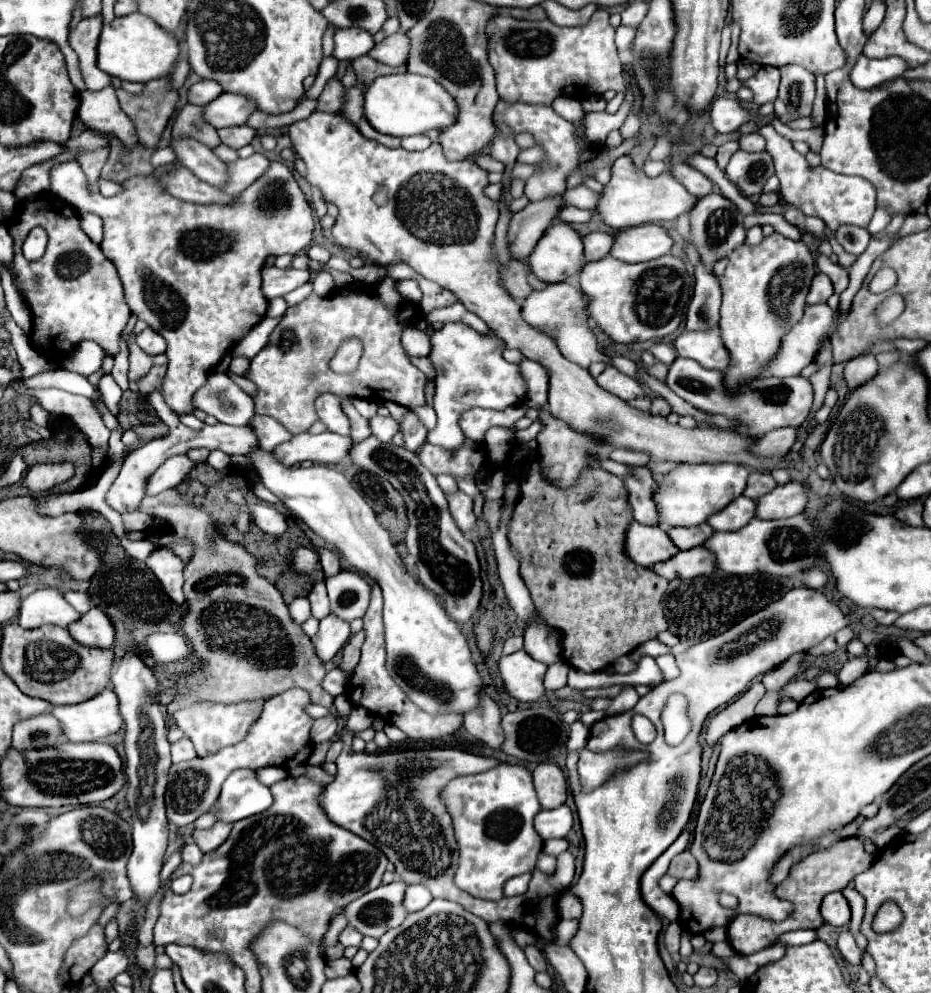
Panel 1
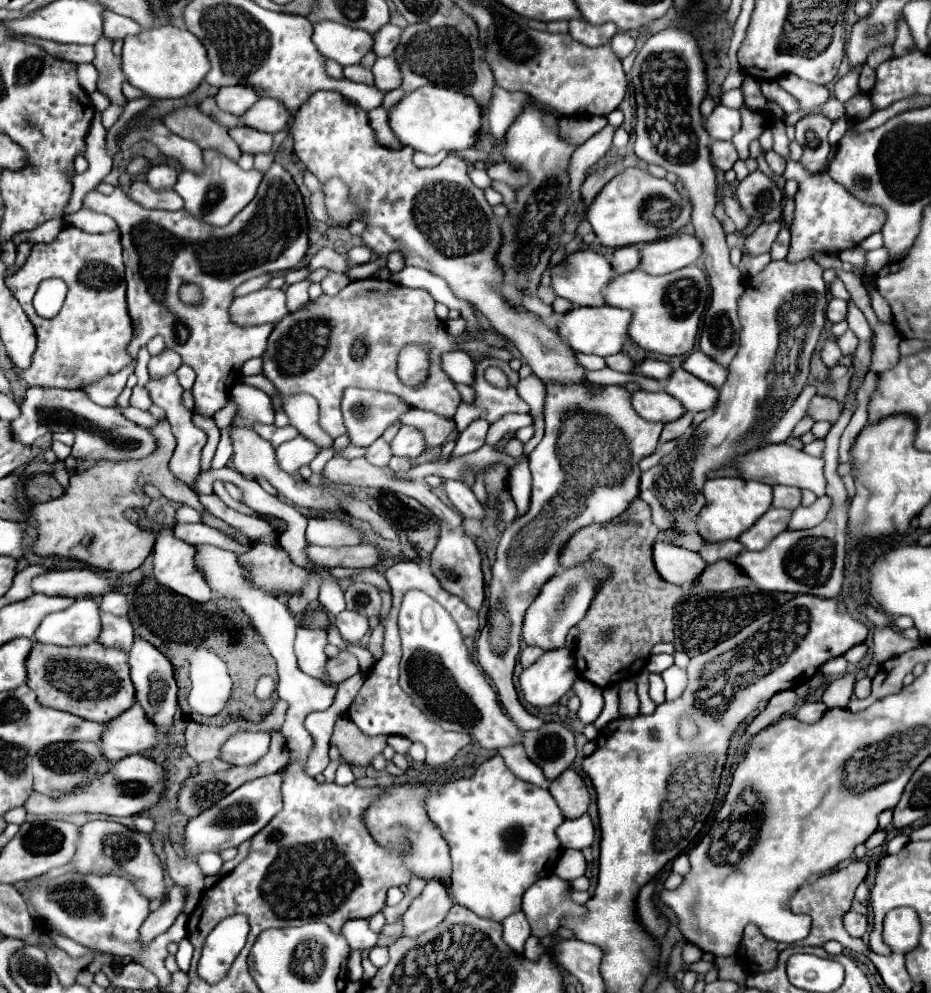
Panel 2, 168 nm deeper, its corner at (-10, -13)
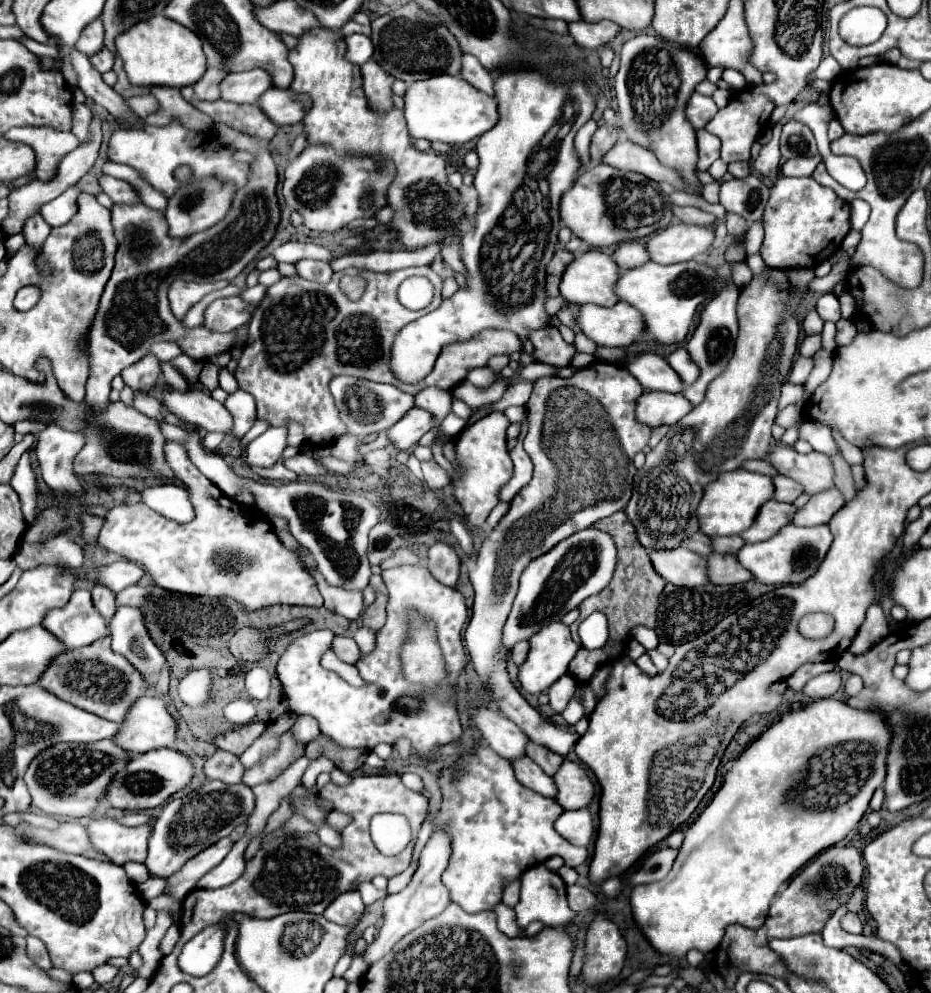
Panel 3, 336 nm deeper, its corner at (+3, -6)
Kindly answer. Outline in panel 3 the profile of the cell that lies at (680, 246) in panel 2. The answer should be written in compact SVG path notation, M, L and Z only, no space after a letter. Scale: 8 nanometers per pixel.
M677 224L669 226L659 234L647 238L645 246L653 262L657 264L677 264L693 260L699 254L705 254L713 244L715 234L701 226Z

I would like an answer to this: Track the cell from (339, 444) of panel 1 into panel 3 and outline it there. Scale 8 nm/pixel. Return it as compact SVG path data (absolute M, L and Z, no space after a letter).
M269 428L265 434L255 438L247 446L247 462L259 468L271 468L279 458L281 452L287 448L287 428Z

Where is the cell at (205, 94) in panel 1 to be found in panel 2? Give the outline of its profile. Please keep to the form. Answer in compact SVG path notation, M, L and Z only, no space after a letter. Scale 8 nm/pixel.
M244 85L222 87L216 95L220 109L224 109L228 113L236 113L238 117L242 117L258 99L260 99L258 93L252 87L244 87Z

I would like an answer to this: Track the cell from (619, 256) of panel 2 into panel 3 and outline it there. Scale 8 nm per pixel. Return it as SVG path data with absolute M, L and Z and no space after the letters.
M623 242L617 246L613 260L619 266L619 270L623 272L623 270L637 268L637 266L649 262L649 254L641 242Z

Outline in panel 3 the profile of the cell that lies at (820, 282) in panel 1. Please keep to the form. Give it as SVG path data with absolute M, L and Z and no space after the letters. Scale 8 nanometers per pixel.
M823 294L817 300L817 312L823 320L831 320L837 322L841 318L841 310L839 310L839 300L835 294Z

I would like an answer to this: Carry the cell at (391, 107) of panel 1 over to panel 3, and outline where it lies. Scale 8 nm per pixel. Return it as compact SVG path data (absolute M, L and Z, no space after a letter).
M435 76L429 80L413 82L405 92L403 114L407 120L407 130L413 140L425 138L429 142L445 142L445 144L465 144L473 138L479 138L491 126L495 126L497 100L479 92L477 88L463 82L459 76Z

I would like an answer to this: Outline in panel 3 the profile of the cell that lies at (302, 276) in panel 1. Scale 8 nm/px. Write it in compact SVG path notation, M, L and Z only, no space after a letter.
M241 296L219 298L207 306L203 324L213 332L231 332L243 324L249 324L253 308L255 306L245 302Z

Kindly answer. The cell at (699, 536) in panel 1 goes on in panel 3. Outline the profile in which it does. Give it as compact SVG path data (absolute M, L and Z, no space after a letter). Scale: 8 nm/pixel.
M727 536L727 538L711 538L713 550L729 550L729 552L719 552L719 554L737 554L737 550L743 546L741 536Z

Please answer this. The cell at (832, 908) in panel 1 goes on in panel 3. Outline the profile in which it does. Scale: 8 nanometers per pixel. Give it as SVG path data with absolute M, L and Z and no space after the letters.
M847 912L847 914L841 918L841 928L843 928L845 932L851 932L851 934L861 934L863 924L861 924L861 920L859 920L857 914Z

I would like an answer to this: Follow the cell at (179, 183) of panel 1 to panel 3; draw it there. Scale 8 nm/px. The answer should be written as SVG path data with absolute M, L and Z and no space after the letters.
M101 176L99 184L103 192L113 200L113 204L139 204L141 202L135 188L123 180L117 180L113 176Z

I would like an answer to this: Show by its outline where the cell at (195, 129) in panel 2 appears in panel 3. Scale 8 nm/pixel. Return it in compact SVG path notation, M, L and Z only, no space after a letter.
M143 94L143 96L129 98L127 104L129 104L141 118L147 118L149 114L153 114L153 112L159 110L159 102L157 102L157 98L151 96L151 94Z

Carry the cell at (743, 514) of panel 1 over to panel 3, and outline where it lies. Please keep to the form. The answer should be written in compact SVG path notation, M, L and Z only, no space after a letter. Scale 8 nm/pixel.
M771 500L771 502L767 502L767 506L763 506L763 510L759 510L759 518L755 518L755 526L751 526L751 530L745 530L741 536L749 544L763 542L763 540L771 538L779 528L787 526L795 512L797 512L797 508L793 504Z

